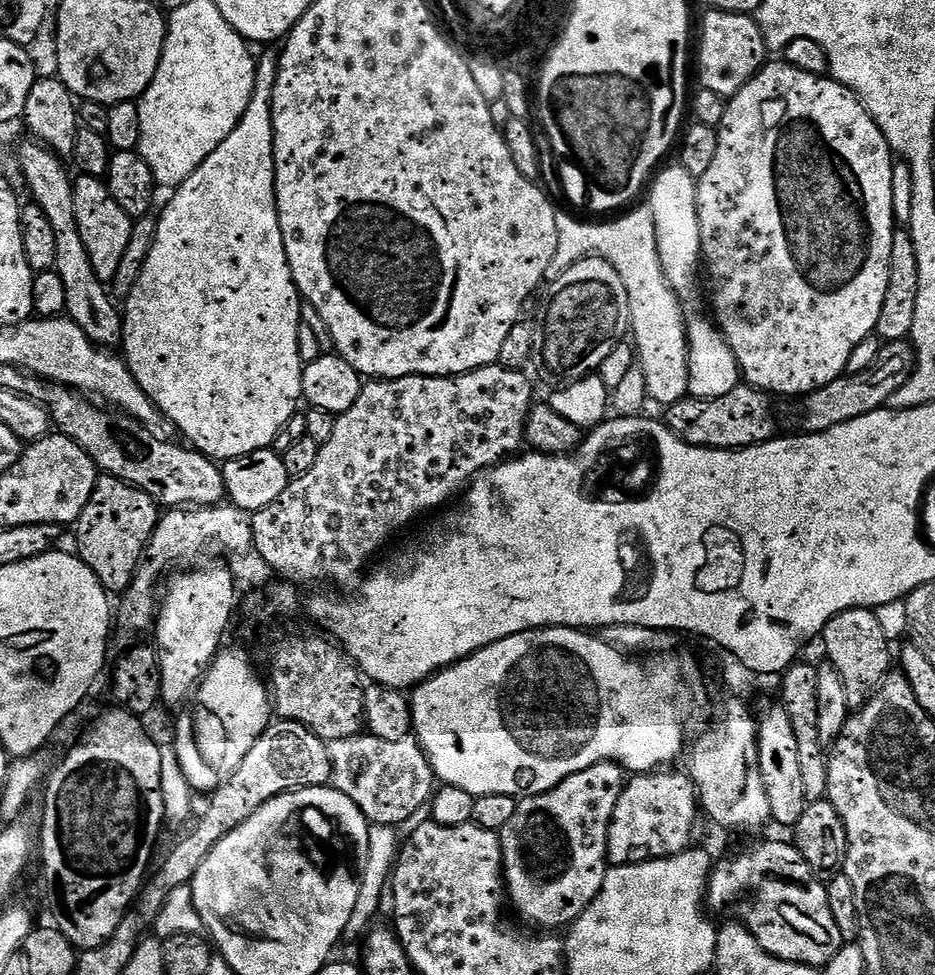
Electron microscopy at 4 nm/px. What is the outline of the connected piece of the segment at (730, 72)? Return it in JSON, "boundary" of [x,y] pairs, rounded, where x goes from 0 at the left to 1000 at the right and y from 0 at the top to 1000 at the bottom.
{"boundary":[[[769,10],[754,11],[753,30],[749,33],[749,86],[755,92],[764,92],[764,96],[782,101],[786,98],[798,84],[802,84],[813,75],[824,54],[815,39],[815,31],[810,27],[803,15],[795,12],[772,12]]]}

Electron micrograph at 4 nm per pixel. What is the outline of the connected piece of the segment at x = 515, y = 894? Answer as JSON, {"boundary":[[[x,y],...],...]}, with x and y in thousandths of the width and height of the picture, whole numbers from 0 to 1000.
{"boundary":[[[643,782],[633,784],[627,790],[622,790],[610,798],[605,798],[596,808],[589,808],[586,812],[581,812],[574,816],[561,816],[553,824],[552,830],[550,831],[550,839],[545,839],[545,843],[541,843],[541,847],[535,850],[533,856],[539,871],[541,911],[545,916],[547,930],[549,927],[567,947],[579,948],[582,952],[599,952],[602,948],[604,948],[604,950],[611,950],[615,948],[616,943],[628,933],[633,922],[642,916],[646,908],[646,898],[652,889],[650,884],[650,852],[652,851],[652,843],[657,835],[659,819],[665,814],[668,803],[668,789],[664,788],[663,785],[658,782]]]}

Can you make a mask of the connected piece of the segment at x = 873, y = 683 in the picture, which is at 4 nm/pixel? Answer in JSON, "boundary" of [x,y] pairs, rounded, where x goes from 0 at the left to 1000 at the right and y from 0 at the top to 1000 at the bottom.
{"boundary":[[[910,624],[883,638],[879,649],[884,680],[896,687],[905,704],[908,727],[923,726],[942,699],[956,685],[956,665],[948,654],[936,627],[930,624]]]}

